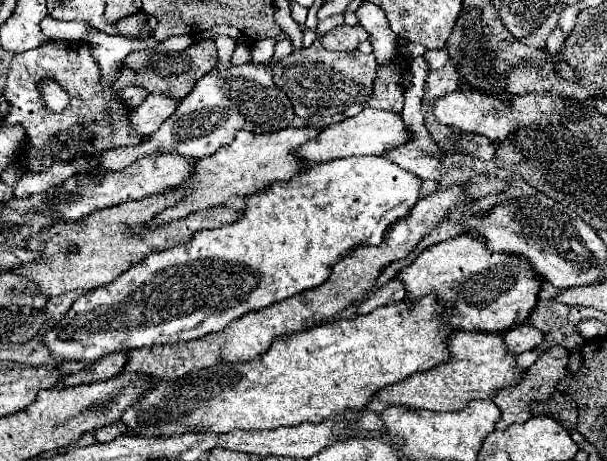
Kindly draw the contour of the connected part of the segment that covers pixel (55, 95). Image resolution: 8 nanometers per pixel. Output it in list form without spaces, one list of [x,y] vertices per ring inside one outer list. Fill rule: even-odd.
[[[53,81],[43,83],[41,97],[45,101],[45,107],[49,107],[51,111],[63,111],[69,105],[69,95]]]

